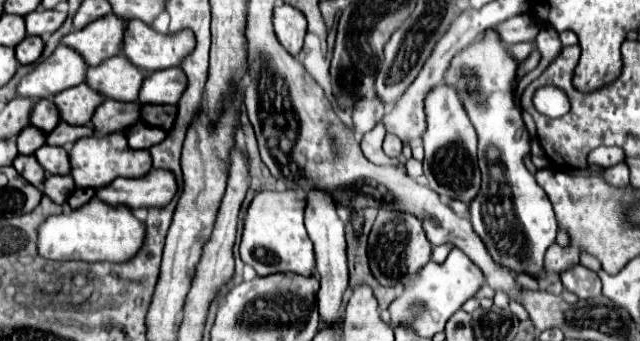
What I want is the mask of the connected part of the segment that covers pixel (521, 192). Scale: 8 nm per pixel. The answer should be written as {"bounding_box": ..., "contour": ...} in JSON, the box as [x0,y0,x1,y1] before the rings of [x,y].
{"bounding_box":[446,30,558,278],"contour":[[[492,30],[462,50],[446,76],[446,82],[456,86],[462,94],[466,112],[478,132],[478,164],[482,172],[482,186],[478,196],[470,202],[470,220],[474,232],[486,244],[492,260],[510,268],[510,272],[526,272],[532,278],[542,278],[544,254],[556,240],[558,222],[552,204],[538,186],[534,174],[528,172],[522,158],[530,152],[530,136],[522,122],[520,110],[514,104],[512,82],[516,76],[516,62],[506,46]]]}

